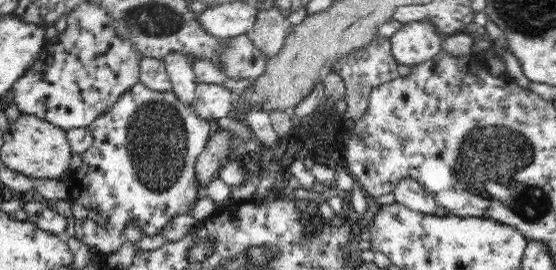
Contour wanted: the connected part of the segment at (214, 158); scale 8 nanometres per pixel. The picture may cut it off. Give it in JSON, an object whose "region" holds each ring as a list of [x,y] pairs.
{"region":[[[229,132],[213,133],[206,147],[194,163],[196,184],[203,192],[205,185],[217,177],[220,167],[232,157],[231,145],[235,137]]]}

